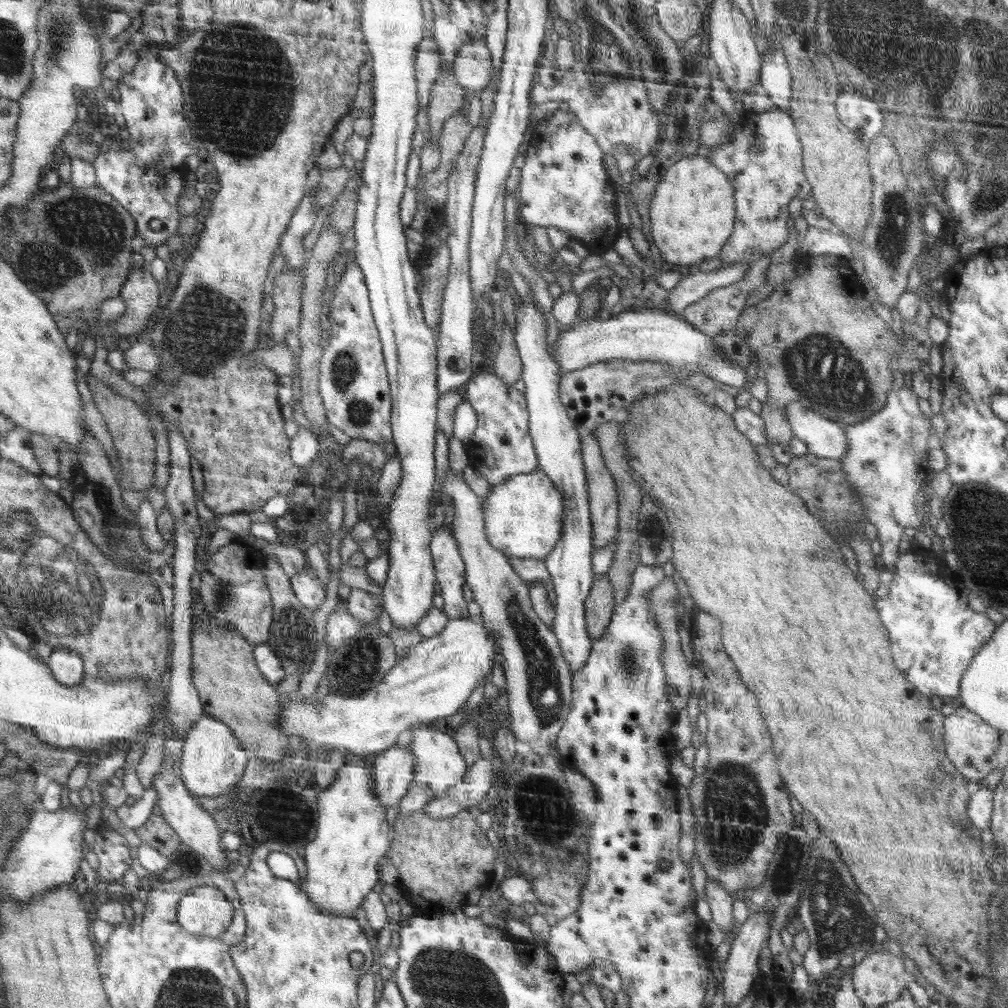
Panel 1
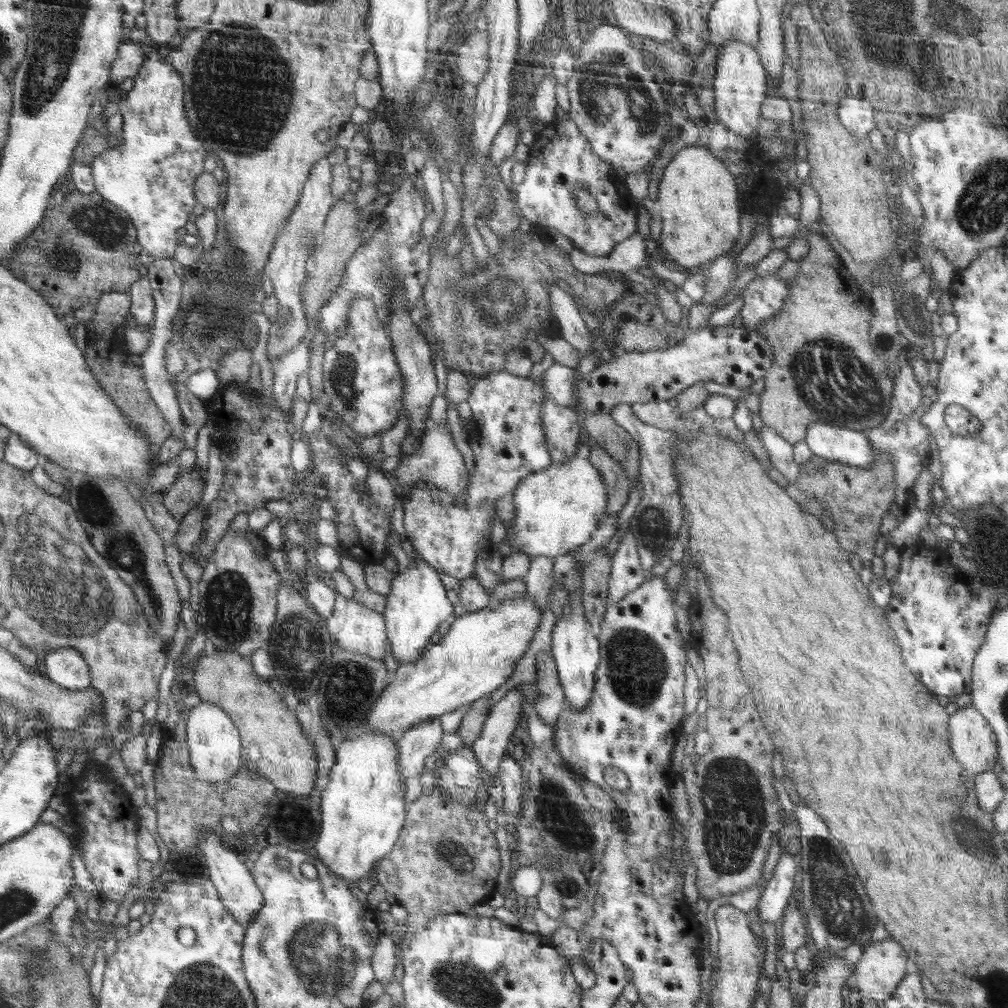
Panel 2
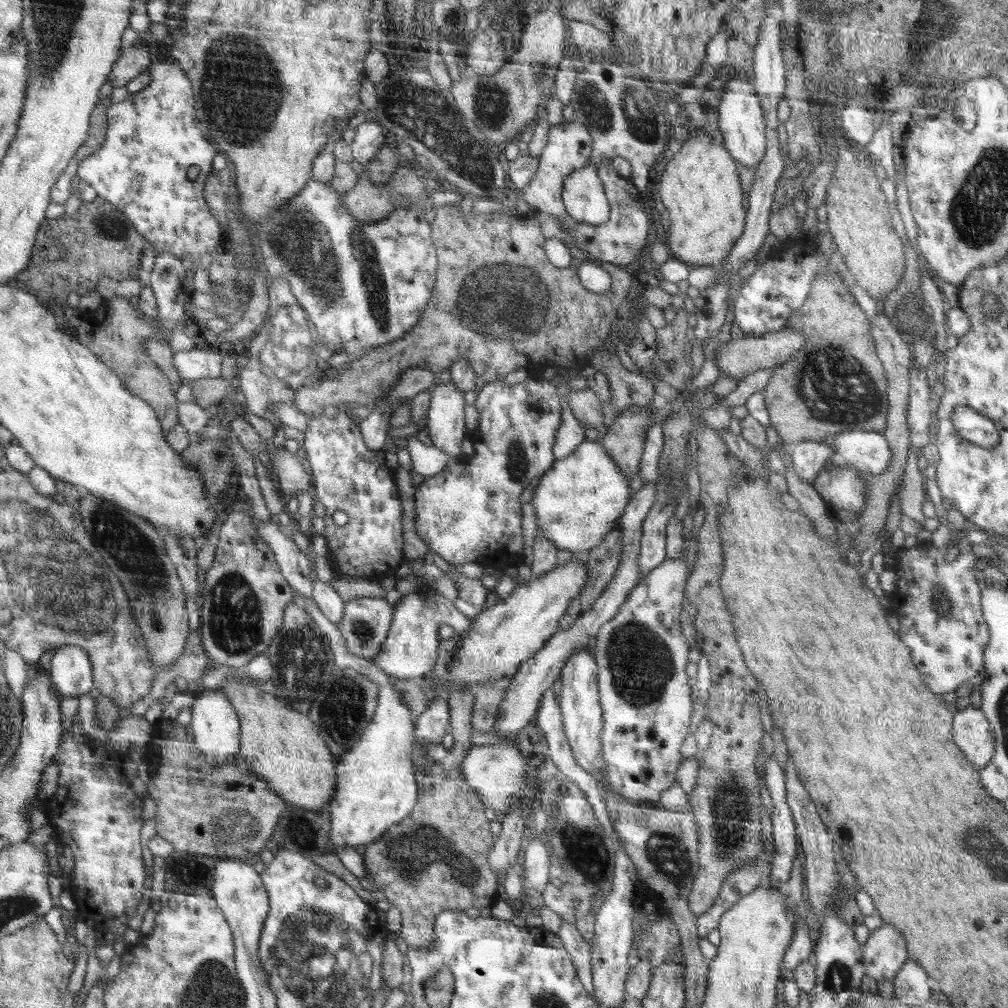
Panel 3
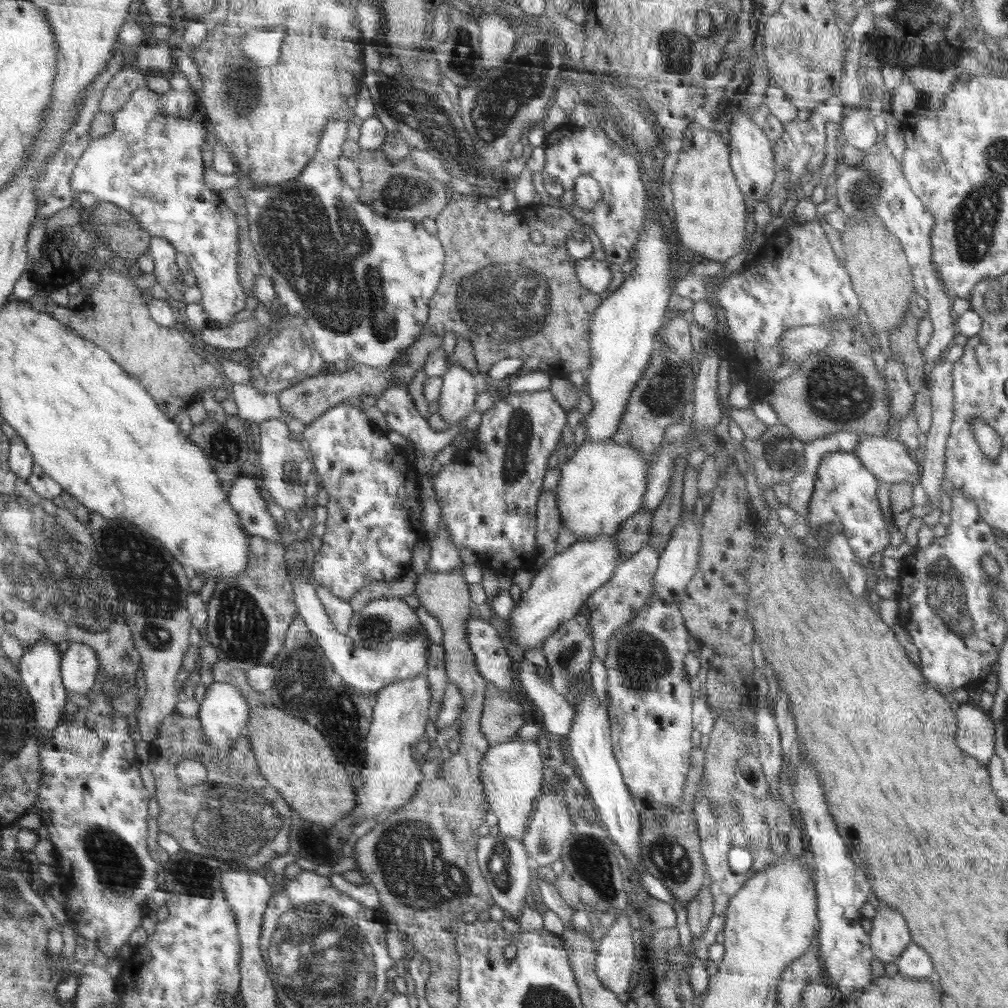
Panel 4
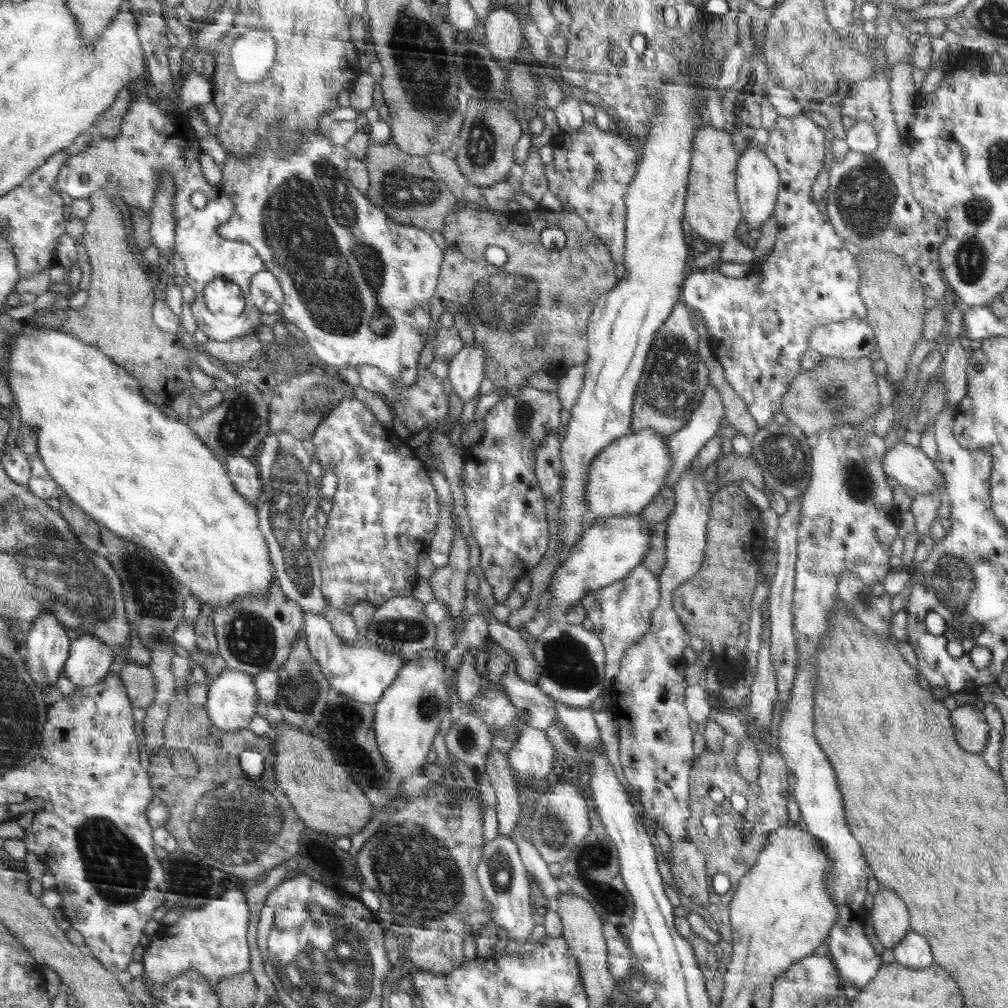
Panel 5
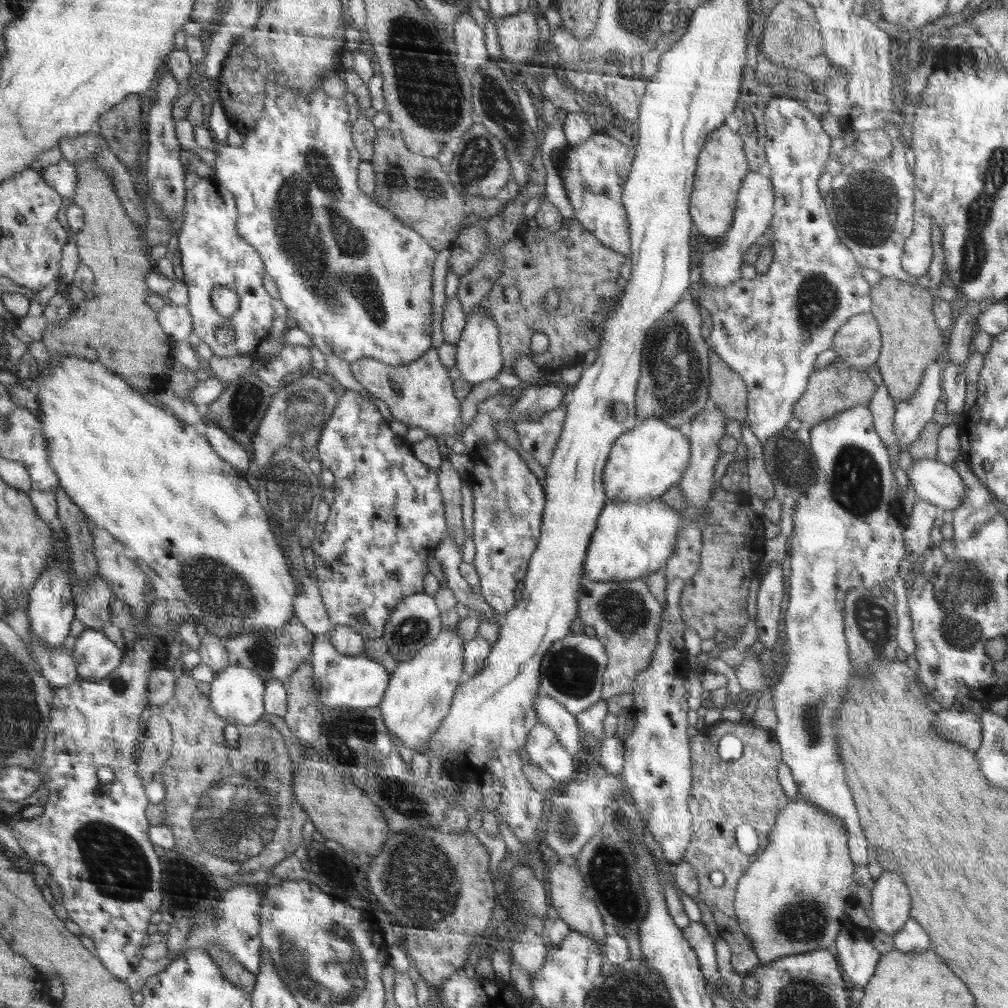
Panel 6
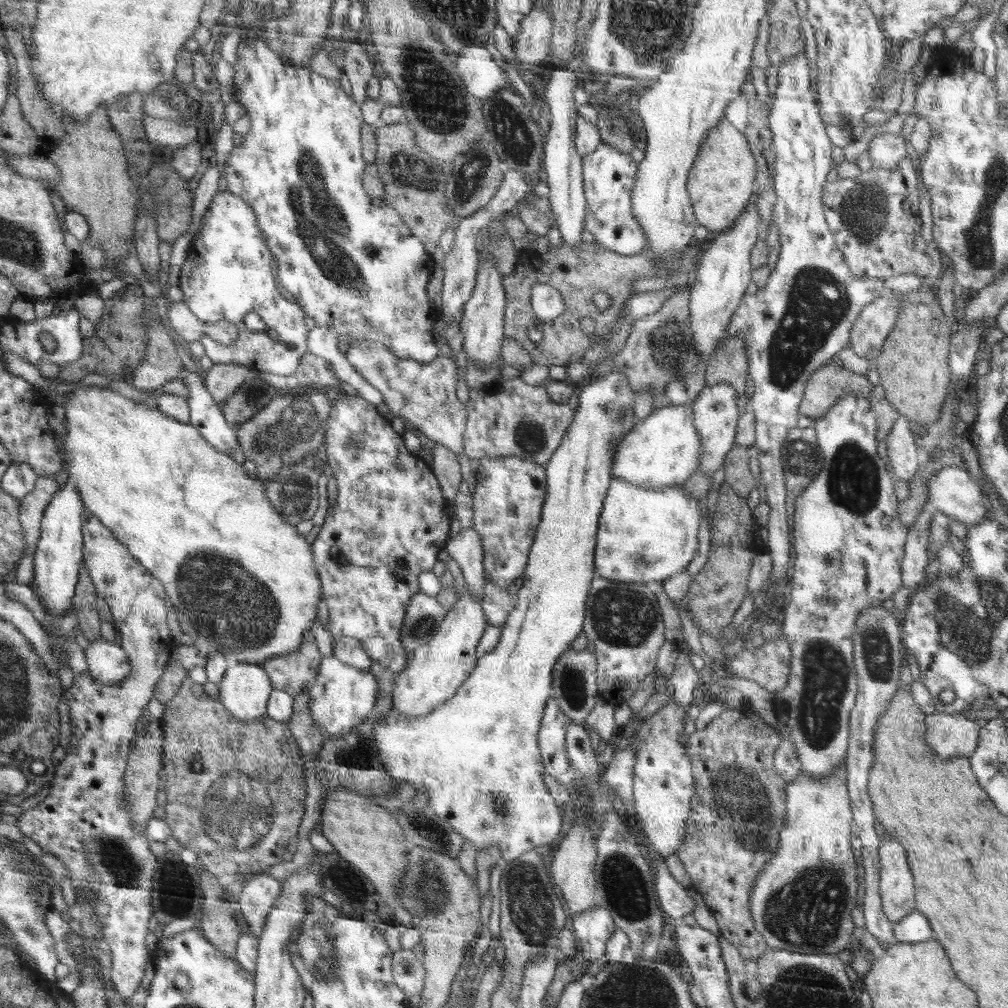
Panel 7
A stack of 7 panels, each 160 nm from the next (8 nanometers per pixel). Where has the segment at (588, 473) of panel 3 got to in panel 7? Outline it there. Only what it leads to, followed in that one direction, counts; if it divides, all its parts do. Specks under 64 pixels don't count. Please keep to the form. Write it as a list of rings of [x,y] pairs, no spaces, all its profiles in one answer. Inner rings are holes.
[[[666,406],[652,411],[646,420],[632,427],[624,436],[620,450],[615,454],[611,463],[612,479],[619,478],[630,482],[634,486],[643,486],[652,490],[662,490],[668,486],[681,485],[692,474],[696,474],[699,467],[700,437],[693,425],[693,409],[682,406]]]

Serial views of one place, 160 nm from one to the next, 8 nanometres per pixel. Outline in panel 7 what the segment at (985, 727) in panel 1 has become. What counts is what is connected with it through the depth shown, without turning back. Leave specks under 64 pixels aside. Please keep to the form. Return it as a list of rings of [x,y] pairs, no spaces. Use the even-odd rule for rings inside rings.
[[[935,712],[925,718],[924,740],[938,757],[970,757],[979,741],[981,728],[963,714]]]

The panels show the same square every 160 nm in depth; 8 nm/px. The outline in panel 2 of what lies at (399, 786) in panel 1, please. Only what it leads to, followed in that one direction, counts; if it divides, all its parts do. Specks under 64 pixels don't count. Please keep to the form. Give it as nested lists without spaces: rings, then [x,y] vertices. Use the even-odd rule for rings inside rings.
[[[434,717],[399,734],[395,744],[399,773],[404,778],[421,777],[426,758],[440,746],[444,733],[440,717]]]

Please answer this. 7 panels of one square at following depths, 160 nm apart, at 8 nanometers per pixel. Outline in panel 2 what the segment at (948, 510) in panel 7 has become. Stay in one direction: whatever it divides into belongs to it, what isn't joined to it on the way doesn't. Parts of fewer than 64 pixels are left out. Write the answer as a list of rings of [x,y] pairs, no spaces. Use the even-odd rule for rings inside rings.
[[[813,422],[807,426],[803,441],[814,455],[824,460],[859,468],[870,468],[873,462],[873,448],[863,431]]]

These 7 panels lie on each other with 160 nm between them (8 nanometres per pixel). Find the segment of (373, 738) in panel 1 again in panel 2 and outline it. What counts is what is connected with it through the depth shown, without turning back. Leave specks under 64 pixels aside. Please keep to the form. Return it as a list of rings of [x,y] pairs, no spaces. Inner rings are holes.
[[[524,594],[516,600],[504,600],[496,608],[486,607],[476,612],[458,616],[448,634],[442,636],[437,644],[433,644],[424,650],[419,660],[410,661],[406,665],[399,665],[388,686],[380,692],[378,700],[367,710],[363,718],[363,727],[366,730],[377,730],[383,734],[398,736],[410,730],[413,726],[427,721],[429,718],[441,717],[447,712],[469,706],[472,702],[479,701],[488,692],[494,692],[500,684],[510,678],[514,672],[514,664],[518,658],[522,658],[524,650],[528,648],[528,640],[532,640],[538,624],[540,624],[540,612],[534,610],[535,600],[530,595]]]

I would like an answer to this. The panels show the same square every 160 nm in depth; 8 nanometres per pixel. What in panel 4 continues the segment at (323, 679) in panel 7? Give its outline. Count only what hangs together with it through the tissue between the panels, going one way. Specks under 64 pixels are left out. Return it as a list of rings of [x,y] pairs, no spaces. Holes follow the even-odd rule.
[[[300,574],[290,579],[295,592],[295,603],[298,604],[299,617],[304,620],[306,628],[314,634],[317,643],[322,647],[330,661],[336,677],[342,679],[360,694],[376,694],[392,682],[414,678],[427,670],[427,658],[430,656],[430,641],[420,631],[410,631],[403,637],[382,644],[378,648],[357,646],[347,635],[336,630],[327,611],[318,599],[315,584],[302,580]]]

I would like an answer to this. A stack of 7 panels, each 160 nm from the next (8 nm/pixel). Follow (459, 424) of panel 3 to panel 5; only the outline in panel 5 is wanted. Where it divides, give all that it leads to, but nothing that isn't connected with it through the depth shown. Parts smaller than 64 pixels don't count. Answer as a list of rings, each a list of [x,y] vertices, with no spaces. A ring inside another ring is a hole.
[[[475,341],[465,344],[449,362],[448,380],[456,396],[463,402],[470,402],[479,394],[480,382],[485,378],[485,361],[488,360],[484,348]]]

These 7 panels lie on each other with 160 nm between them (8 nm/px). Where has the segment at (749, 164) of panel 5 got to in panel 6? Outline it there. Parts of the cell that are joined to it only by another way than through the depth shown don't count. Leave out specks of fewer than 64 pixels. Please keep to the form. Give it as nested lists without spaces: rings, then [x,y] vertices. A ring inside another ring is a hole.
[[[749,171],[743,178],[742,186],[738,191],[737,206],[734,212],[732,226],[725,234],[721,245],[706,252],[698,267],[701,270],[702,284],[713,289],[722,289],[725,286],[742,279],[740,268],[744,265],[742,255],[748,247],[764,234],[764,230],[772,223],[774,191],[771,177],[767,177],[758,171]]]

